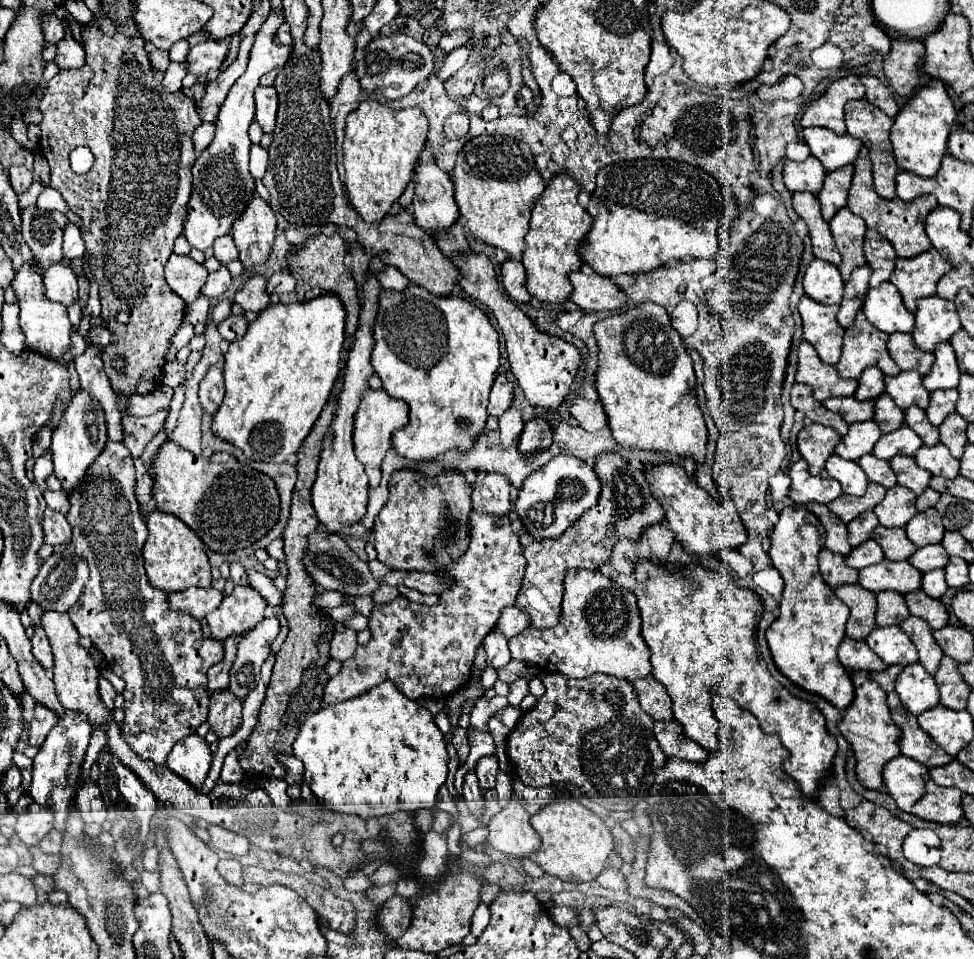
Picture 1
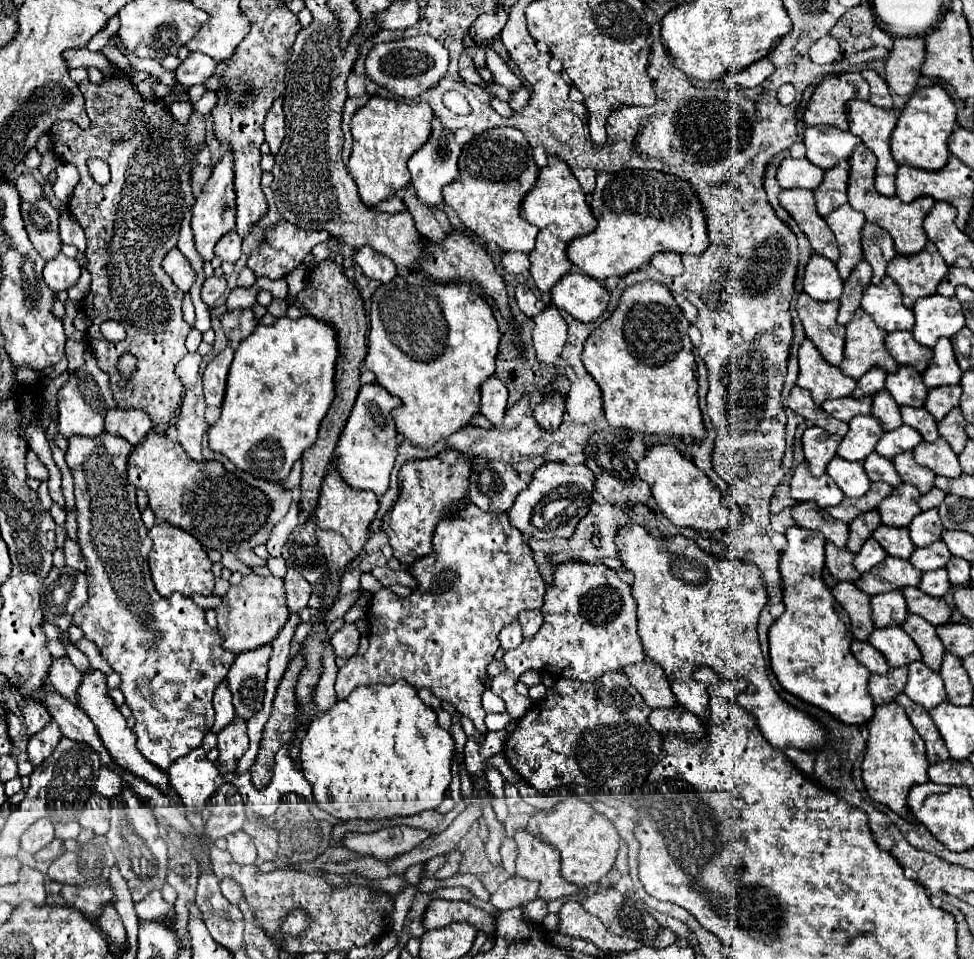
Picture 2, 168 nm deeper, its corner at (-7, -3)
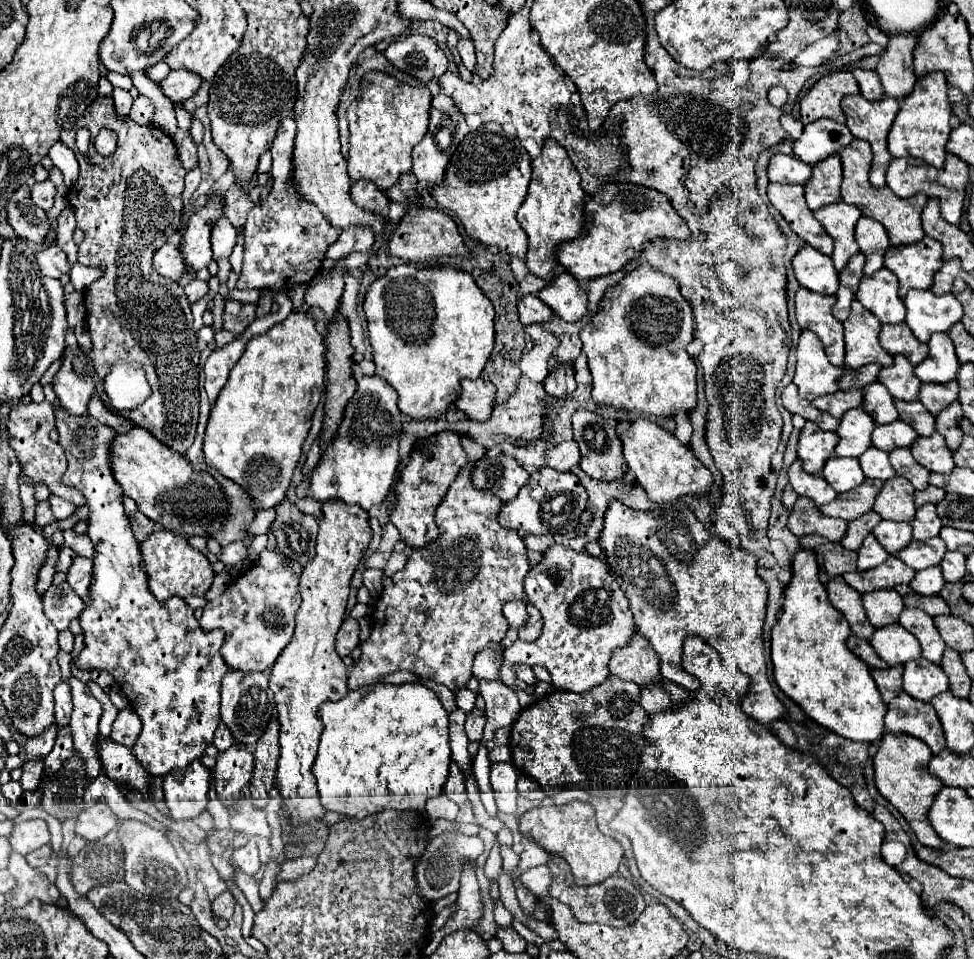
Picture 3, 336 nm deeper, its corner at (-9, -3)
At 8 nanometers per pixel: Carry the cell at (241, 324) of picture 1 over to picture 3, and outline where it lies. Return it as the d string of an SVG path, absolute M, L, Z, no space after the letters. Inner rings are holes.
M226 300L224 308L224 328L242 334L256 318L256 304L242 304L236 300Z

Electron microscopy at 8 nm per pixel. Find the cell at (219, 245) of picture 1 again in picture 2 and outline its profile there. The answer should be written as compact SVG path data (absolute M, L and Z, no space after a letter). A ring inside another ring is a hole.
M228 232L226 236L222 236L222 238L218 240L214 252L216 252L216 256L218 256L220 260L234 264L234 262L240 258L240 244L242 244L242 240L238 238L238 234L236 234L236 232Z

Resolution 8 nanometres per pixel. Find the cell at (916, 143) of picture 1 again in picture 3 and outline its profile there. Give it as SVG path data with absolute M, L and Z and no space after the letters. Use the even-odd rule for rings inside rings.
M932 72L930 76L918 78L914 84L914 90L904 98L904 104L900 112L896 114L896 120L888 132L888 150L894 158L902 156L914 156L924 160L930 166L942 168L946 160L946 142L950 136L950 102L948 102L948 84L942 76L942 72Z

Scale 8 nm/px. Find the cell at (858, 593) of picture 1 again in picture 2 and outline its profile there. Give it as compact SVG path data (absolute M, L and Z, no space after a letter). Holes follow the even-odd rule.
M852 582L836 584L832 588L832 594L850 616L854 638L856 640L868 640L868 636L874 630L870 596L866 592L860 592L860 588L856 588Z

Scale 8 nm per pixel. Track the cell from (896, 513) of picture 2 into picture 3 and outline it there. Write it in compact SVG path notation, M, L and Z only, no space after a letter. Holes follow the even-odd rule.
M894 476L886 480L880 494L876 496L874 512L878 512L884 520L912 522L916 512L914 486L904 476Z

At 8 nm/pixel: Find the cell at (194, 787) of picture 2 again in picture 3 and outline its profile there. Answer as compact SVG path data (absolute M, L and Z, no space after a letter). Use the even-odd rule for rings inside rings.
M194 760L188 768L164 776L164 802L172 820L192 820L206 810L210 770Z

